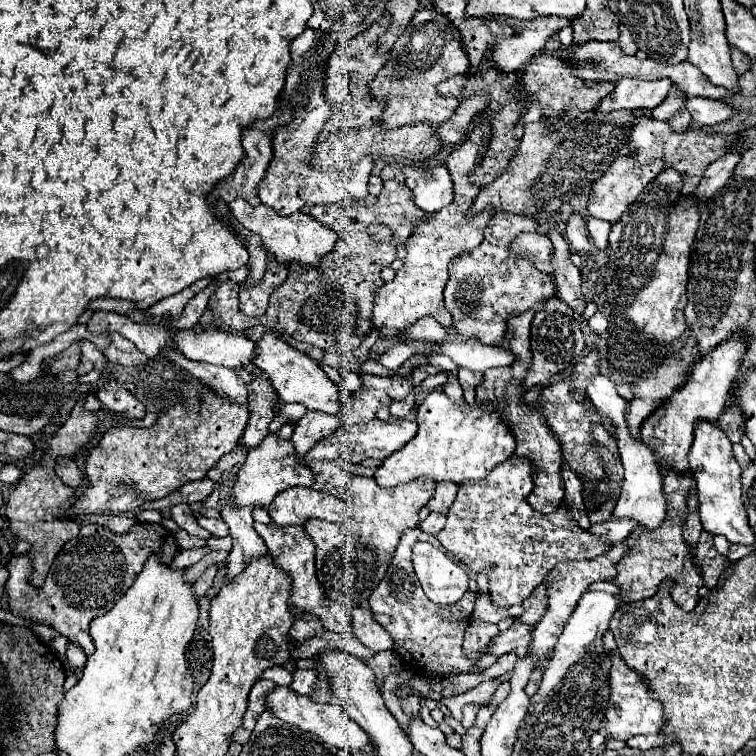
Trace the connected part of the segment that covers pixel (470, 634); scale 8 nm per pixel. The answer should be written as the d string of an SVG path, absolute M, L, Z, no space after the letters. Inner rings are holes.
M470 620L470 628L466 630L464 636L464 654L468 658L474 658L476 654L482 654L484 648L488 646L490 638L498 634L498 626L496 624L486 624L480 620Z

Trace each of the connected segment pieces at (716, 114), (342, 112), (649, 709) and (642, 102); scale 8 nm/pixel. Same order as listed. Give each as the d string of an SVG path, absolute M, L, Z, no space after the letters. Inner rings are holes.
M688 98L686 108L692 114L694 122L702 126L714 126L738 114L738 108L724 104L720 100L712 100L712 98Z
M386 12L366 32L360 32L350 42L340 44L334 50L334 56L330 56L328 74L326 74L326 100L330 100L330 104L332 104L332 116L324 124L322 138L326 138L330 130L338 130L338 128L350 130L356 126L372 126L374 122L380 120L384 102L378 102L370 94L370 82L376 78L378 70L386 64L386 60L390 56L388 52L378 50L378 38L388 30L390 24L392 24L392 16L390 16L390 12Z
M610 652L610 674L608 674L608 682L610 682L610 700L608 700L608 708L604 710L604 718L606 718L606 732L616 738L616 740L628 740L630 736L638 736L638 734L656 734L662 730L664 724L664 708L660 700L652 698L652 690L650 684L646 684L644 676L640 676L636 670L628 668L628 664L622 660L620 654Z
M626 78L620 80L610 96L606 96L600 104L600 110L638 110L638 108L656 108L668 96L674 82L670 78L660 80L640 80Z

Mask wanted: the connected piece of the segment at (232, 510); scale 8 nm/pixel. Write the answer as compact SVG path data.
M228 500L226 506L220 510L222 520L228 524L230 536L234 540L232 552L226 558L228 580L238 576L242 572L242 568L250 562L250 558L266 554L266 544L262 544L262 538L256 534L254 526L252 526L252 522L254 522L252 510L254 510L254 506L238 508L234 504L234 500Z

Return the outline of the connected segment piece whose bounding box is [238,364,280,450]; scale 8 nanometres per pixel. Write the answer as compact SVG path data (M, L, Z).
M254 364L242 366L244 370L250 370L254 380L248 384L248 404L250 404L250 420L244 430L244 436L240 440L240 448L252 450L256 448L266 436L268 436L268 424L278 412L280 398L274 386L270 384L266 372L256 368Z

